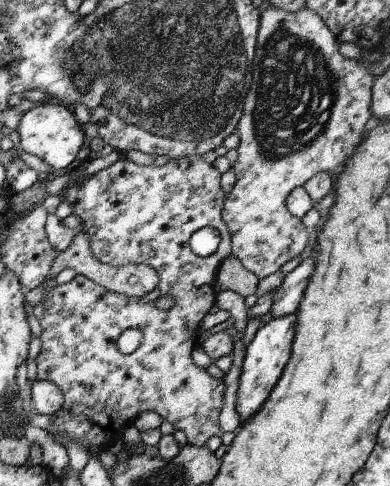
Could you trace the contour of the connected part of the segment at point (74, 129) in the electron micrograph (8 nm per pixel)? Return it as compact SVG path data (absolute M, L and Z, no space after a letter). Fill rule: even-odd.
M51 101L26 111L17 131L21 147L27 153L41 158L55 173L65 170L70 162L74 162L76 154L84 146L84 132L80 124L76 122L74 114L68 110L68 106L60 102Z

